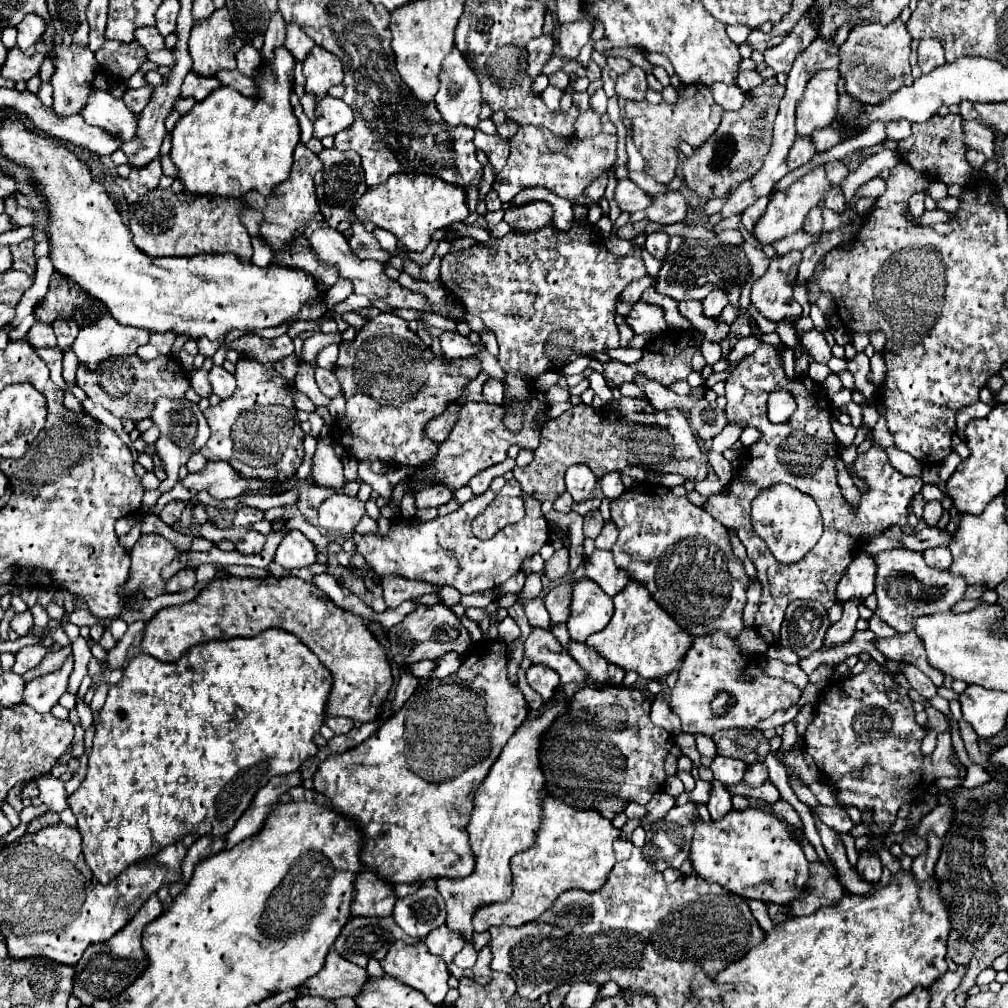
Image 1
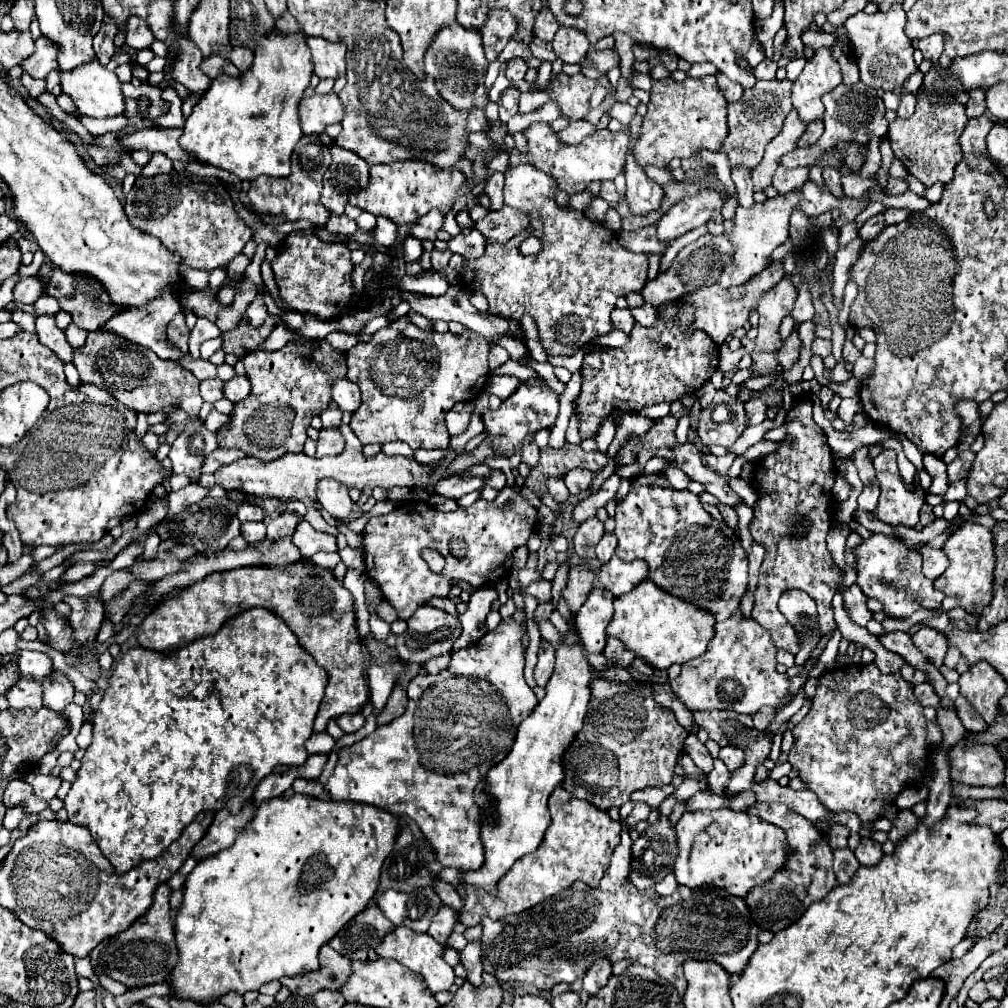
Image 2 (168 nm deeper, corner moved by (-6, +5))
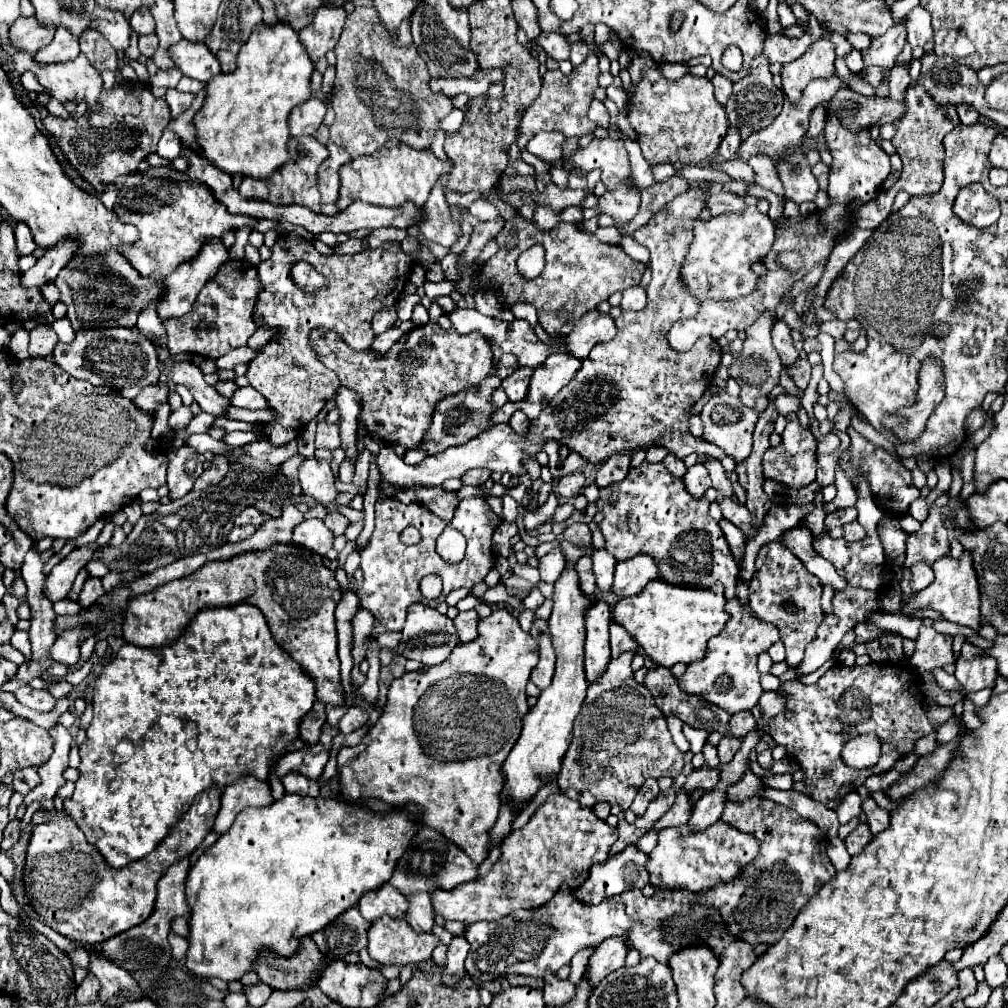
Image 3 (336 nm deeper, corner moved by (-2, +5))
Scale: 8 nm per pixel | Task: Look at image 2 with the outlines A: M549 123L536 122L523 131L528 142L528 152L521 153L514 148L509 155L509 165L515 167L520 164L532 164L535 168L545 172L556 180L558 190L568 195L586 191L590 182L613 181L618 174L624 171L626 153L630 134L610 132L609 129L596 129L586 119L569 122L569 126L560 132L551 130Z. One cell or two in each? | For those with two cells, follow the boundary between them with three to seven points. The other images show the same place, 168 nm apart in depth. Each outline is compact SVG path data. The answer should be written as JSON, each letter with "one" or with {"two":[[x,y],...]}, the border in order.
{"A":{"two":[[595,128],[577,144],[572,145],[560,142],[555,137],[556,133]]}}

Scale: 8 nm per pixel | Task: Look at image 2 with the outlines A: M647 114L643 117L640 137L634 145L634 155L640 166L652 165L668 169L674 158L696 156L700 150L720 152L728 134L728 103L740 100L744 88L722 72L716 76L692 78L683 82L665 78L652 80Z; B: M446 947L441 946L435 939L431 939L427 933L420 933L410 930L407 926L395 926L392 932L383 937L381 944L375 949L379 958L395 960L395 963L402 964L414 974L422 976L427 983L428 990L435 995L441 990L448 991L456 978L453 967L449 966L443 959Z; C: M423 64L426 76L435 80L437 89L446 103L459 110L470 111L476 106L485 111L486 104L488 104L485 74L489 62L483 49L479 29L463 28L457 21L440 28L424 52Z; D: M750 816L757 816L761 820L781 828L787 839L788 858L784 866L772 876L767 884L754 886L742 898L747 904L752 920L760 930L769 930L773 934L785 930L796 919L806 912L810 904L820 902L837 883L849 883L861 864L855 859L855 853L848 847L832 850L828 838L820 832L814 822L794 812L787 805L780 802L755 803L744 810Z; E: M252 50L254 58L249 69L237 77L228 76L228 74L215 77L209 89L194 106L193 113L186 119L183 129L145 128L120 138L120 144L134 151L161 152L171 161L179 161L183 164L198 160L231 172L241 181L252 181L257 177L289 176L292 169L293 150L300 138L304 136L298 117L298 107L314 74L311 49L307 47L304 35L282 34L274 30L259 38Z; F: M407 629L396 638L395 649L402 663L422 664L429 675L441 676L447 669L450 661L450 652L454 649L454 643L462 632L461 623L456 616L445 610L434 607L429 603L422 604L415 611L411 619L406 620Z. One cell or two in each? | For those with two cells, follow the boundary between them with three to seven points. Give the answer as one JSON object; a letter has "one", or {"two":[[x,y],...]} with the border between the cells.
{"A":{"two":[[716,76],[718,88],[727,103]]},"B":"one","C":"one","D":{"two":[[833,850],[832,869],[838,882]]},"E":{"two":[[182,129],[178,142],[196,159]]},"F":{"two":[[449,653],[438,655],[422,664]]}}

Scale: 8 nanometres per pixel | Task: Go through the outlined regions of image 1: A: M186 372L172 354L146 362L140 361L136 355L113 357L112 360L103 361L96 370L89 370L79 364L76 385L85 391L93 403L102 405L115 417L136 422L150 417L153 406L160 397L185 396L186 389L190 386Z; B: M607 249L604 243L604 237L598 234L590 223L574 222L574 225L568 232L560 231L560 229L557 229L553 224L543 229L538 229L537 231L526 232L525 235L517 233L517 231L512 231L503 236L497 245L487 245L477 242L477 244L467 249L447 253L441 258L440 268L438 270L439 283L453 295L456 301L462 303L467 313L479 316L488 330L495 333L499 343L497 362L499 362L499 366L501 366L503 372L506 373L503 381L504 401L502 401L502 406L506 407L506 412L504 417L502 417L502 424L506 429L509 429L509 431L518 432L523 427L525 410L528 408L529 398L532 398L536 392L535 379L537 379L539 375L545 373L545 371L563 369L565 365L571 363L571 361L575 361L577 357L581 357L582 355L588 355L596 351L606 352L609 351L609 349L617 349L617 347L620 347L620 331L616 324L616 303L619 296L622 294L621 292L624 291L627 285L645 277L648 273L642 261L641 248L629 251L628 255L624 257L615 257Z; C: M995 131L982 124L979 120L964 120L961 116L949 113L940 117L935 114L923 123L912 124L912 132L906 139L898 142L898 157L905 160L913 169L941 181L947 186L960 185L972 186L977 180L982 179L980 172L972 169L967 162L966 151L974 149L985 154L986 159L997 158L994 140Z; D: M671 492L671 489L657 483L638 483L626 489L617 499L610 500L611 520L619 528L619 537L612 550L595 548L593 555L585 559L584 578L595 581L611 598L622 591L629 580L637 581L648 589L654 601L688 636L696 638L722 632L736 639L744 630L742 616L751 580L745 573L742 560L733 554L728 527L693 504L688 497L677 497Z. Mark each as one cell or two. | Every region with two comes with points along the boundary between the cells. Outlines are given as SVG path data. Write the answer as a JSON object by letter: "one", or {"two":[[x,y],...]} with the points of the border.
{"A":"one","B":"one","C":{"two":[[964,120],[961,123],[961,140],[968,148]]},"D":{"two":[[612,550],[614,563],[630,579]]}}

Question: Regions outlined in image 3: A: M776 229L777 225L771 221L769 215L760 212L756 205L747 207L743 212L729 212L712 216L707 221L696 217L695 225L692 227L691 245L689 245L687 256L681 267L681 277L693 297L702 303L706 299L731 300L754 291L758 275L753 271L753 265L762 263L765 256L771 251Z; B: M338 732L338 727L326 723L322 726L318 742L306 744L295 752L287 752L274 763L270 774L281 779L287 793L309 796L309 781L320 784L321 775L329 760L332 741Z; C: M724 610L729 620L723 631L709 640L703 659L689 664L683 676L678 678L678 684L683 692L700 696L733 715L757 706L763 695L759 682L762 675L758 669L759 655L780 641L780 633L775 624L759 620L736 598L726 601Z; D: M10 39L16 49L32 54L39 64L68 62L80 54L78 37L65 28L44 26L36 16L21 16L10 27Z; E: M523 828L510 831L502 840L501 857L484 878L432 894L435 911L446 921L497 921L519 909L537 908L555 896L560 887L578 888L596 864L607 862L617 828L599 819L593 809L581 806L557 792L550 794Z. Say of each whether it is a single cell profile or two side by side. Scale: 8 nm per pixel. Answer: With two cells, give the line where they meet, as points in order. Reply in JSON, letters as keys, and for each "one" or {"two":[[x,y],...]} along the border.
{"A":"one","B":{"two":[[280,778],[292,770],[304,775],[309,780]]},"C":"one","D":{"two":[[56,29],[50,41],[33,56]]},"E":"one"}

